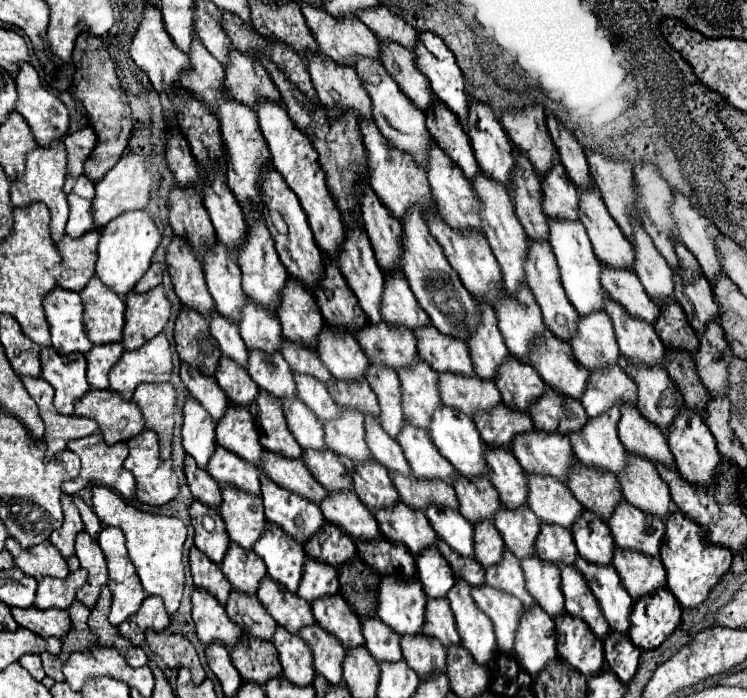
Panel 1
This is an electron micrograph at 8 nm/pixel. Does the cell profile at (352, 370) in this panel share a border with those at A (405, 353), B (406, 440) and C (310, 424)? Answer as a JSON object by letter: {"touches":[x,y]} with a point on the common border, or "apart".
{"A":{"touches":[361,348]},"B":"apart","C":"apart"}

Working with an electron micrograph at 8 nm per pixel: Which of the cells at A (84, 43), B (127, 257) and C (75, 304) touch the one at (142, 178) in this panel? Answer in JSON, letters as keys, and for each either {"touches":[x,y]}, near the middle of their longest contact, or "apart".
{"A":{"touches":[112,167]},"B":{"touches":[121,214]},"C":"apart"}

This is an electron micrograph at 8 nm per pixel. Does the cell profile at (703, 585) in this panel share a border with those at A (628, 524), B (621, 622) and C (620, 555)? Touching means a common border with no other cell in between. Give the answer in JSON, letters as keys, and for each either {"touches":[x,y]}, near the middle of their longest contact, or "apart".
{"A":{"touches":[662,538]},"B":"apart","C":{"touches":[665,570]}}

